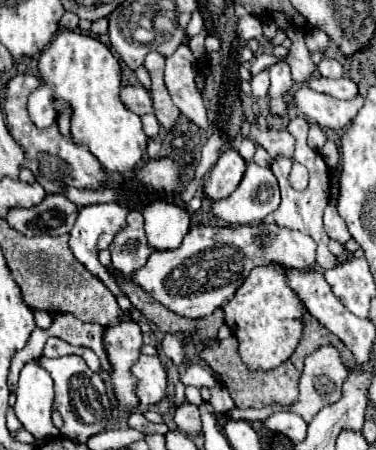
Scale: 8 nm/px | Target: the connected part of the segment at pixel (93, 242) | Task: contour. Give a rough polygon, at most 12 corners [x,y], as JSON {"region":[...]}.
{"region":[[118,203],[86,205],[68,247],[116,297],[124,295],[98,253],[126,225]]}

